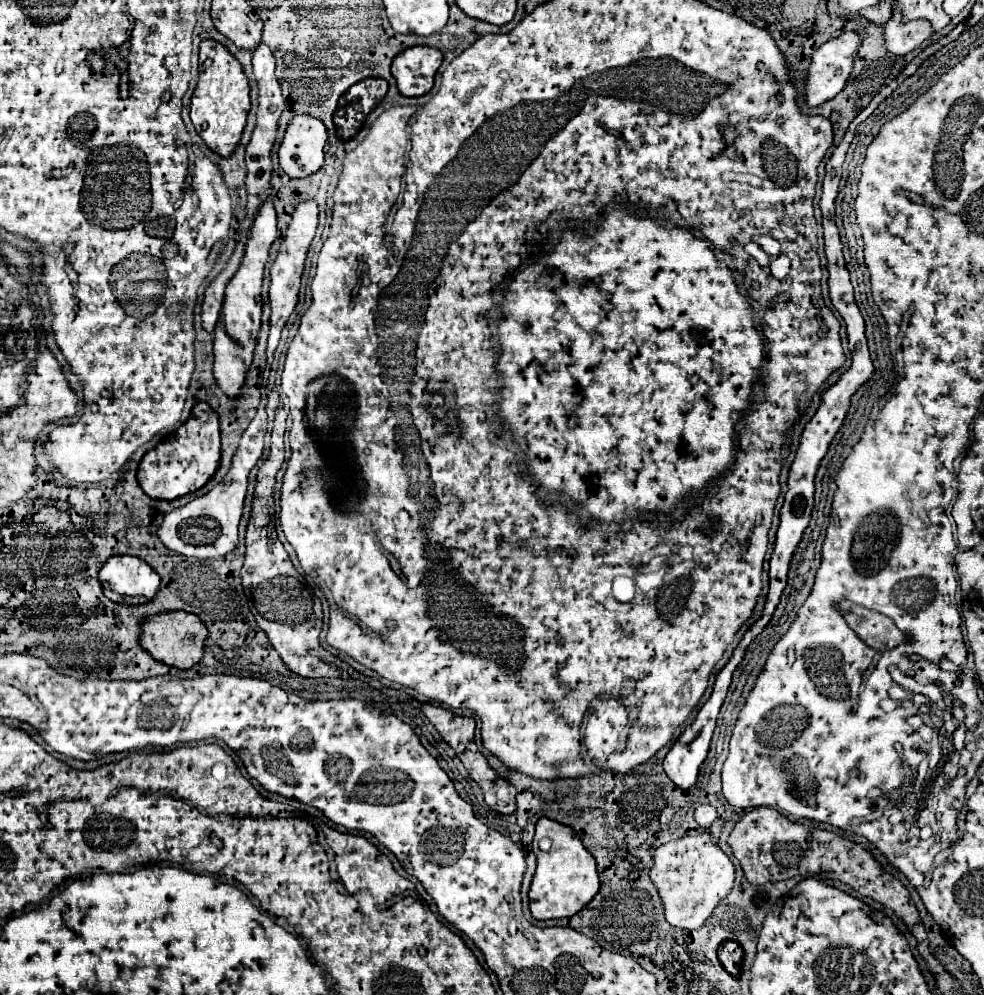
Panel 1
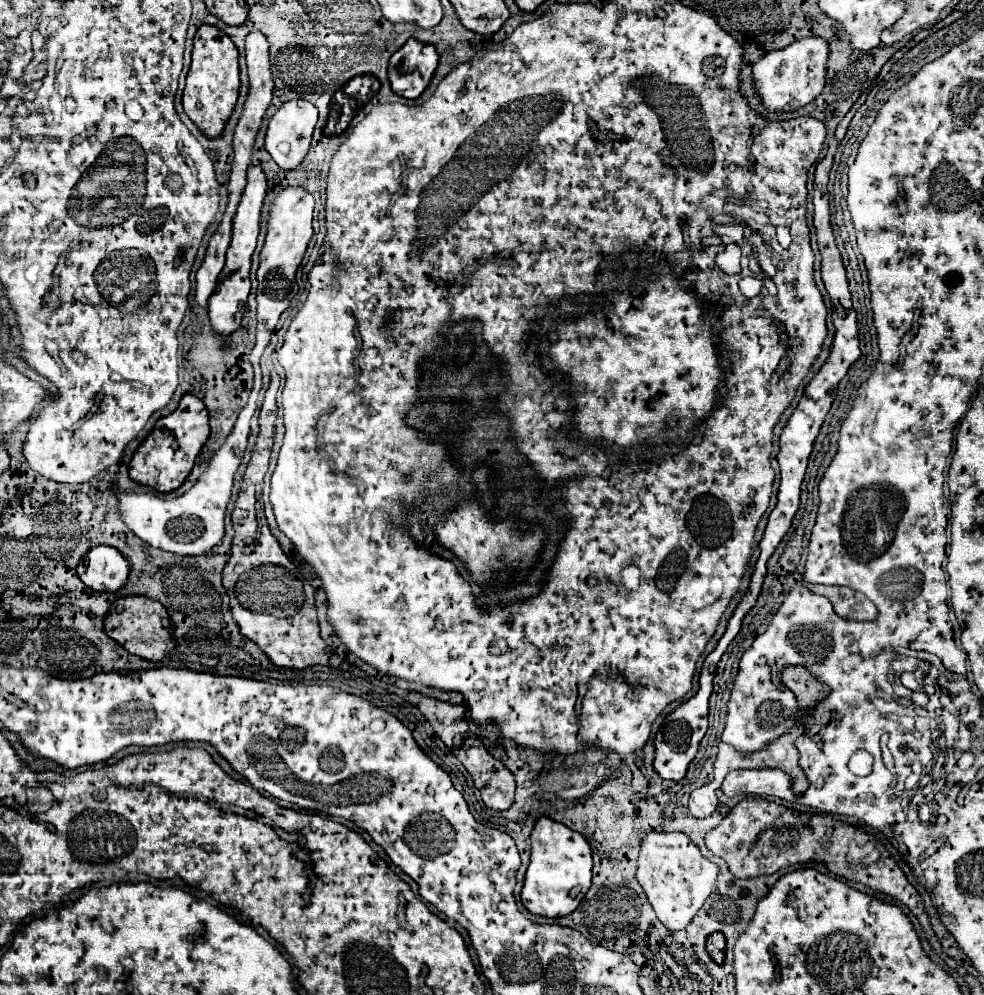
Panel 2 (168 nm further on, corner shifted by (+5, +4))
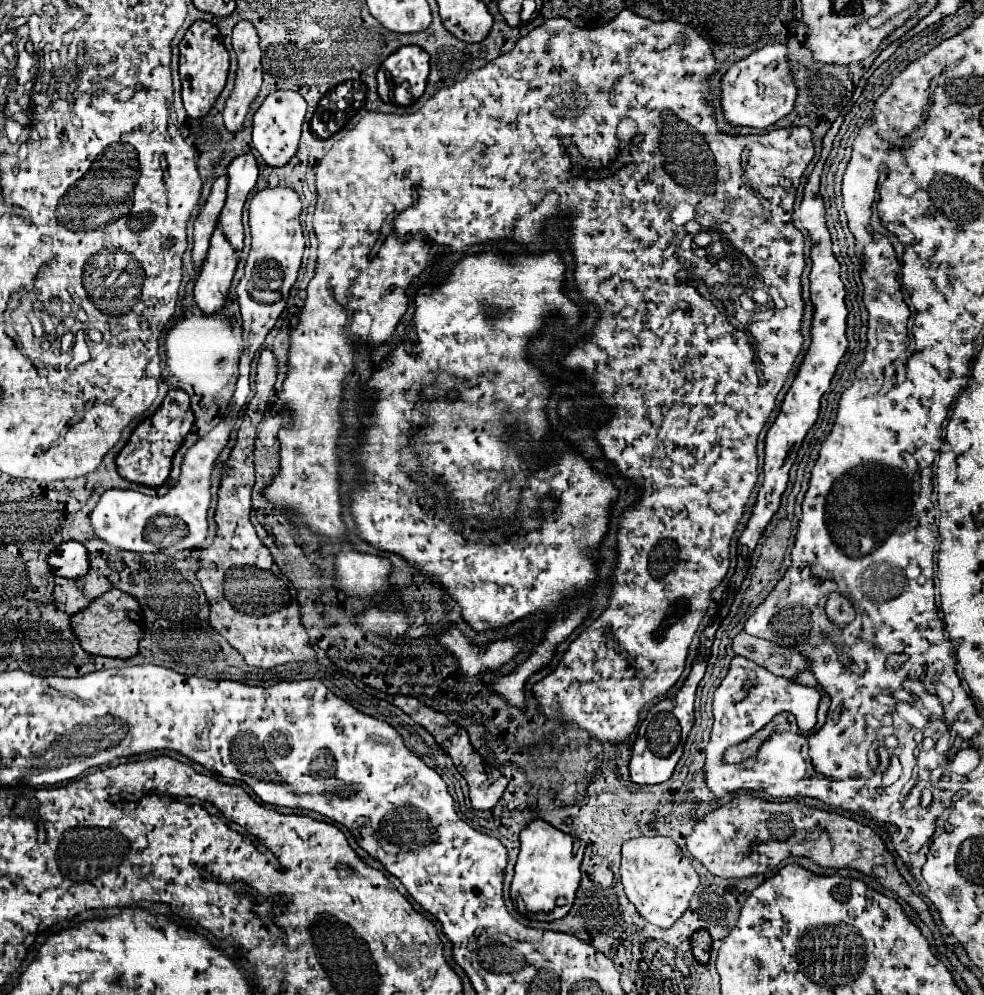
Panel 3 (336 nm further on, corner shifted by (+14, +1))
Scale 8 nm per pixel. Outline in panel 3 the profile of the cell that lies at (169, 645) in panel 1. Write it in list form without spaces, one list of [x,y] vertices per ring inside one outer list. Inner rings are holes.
[[[112,589],[100,595],[98,599],[94,599],[94,603],[86,607],[86,611],[76,613],[72,617],[72,629],[78,635],[84,651],[88,653],[116,657],[116,659],[132,659],[138,655],[138,645],[144,639],[142,609],[132,595]]]

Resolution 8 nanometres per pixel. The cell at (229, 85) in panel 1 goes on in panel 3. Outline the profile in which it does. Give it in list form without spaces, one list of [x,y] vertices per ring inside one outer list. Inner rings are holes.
[[[196,21],[180,41],[180,81],[182,101],[190,119],[202,119],[214,107],[228,77],[228,51],[222,45],[220,31],[206,21]]]

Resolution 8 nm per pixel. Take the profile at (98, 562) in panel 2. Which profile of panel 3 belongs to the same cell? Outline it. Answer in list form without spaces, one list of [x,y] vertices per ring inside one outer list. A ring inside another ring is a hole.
[[[76,541],[62,543],[60,549],[54,555],[50,555],[48,563],[54,575],[66,577],[66,579],[80,579],[80,577],[86,577],[90,571],[88,551],[84,545]]]

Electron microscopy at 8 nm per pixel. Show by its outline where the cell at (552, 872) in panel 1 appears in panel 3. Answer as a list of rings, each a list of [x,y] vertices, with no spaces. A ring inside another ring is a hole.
[[[534,819],[520,833],[520,855],[516,863],[516,875],[512,881],[510,895],[512,899],[522,899],[530,917],[540,917],[542,913],[550,913],[556,909],[556,899],[564,897],[564,915],[570,911],[574,893],[580,885],[580,863],[584,855],[586,843],[562,833],[542,819]]]

